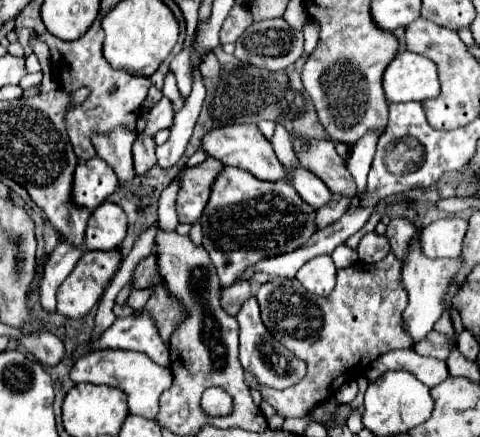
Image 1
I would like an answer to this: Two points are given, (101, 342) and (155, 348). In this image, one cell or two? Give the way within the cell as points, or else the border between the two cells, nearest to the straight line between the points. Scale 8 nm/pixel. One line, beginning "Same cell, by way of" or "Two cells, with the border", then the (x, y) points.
Same cell, by way of (126, 341)

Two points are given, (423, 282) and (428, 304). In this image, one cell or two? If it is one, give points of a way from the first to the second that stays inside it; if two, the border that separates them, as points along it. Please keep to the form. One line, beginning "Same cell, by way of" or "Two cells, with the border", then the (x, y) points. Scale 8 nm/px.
Same cell, by way of (427, 293)

